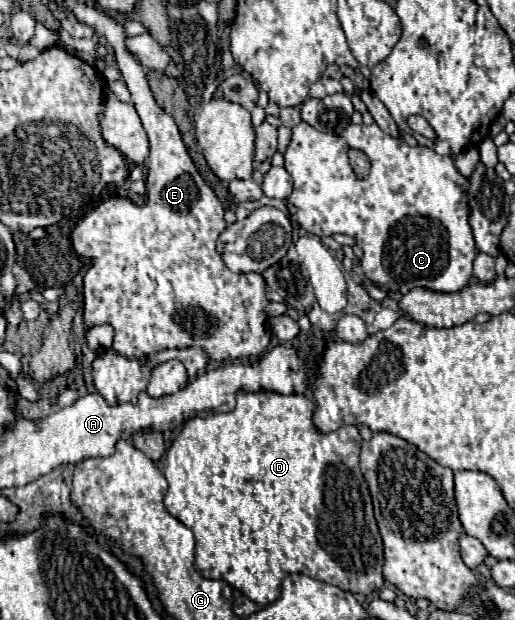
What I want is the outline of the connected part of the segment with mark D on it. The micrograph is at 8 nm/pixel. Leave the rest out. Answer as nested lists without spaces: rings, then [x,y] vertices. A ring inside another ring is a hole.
[[[240,390],[240,392],[236,392],[236,408],[232,412],[210,414],[204,418],[190,418],[166,452],[164,476],[168,480],[168,494],[164,496],[164,506],[174,518],[178,518],[184,526],[188,526],[194,532],[194,538],[196,538],[194,566],[196,566],[198,574],[204,578],[210,578],[210,580],[228,582],[232,588],[246,594],[252,602],[256,602],[256,572],[264,580],[270,578],[270,574],[280,578],[280,588],[272,588],[272,592],[270,592],[276,596],[280,596],[284,578],[288,574],[306,574],[310,578],[338,586],[344,592],[352,592],[352,594],[362,592],[368,596],[372,590],[384,588],[384,576],[382,576],[384,546],[382,546],[382,538],[380,538],[380,532],[378,532],[378,526],[376,526],[376,520],[372,514],[372,506],[368,500],[370,498],[368,486],[366,486],[360,466],[358,466],[358,456],[360,456],[360,446],[362,446],[358,428],[342,426],[332,434],[320,434],[320,432],[316,432],[316,428],[312,424],[312,414],[306,414],[306,410],[314,410],[314,402],[310,398],[306,398],[304,394],[284,396],[284,394],[270,392],[270,390],[258,390],[258,392]]]

